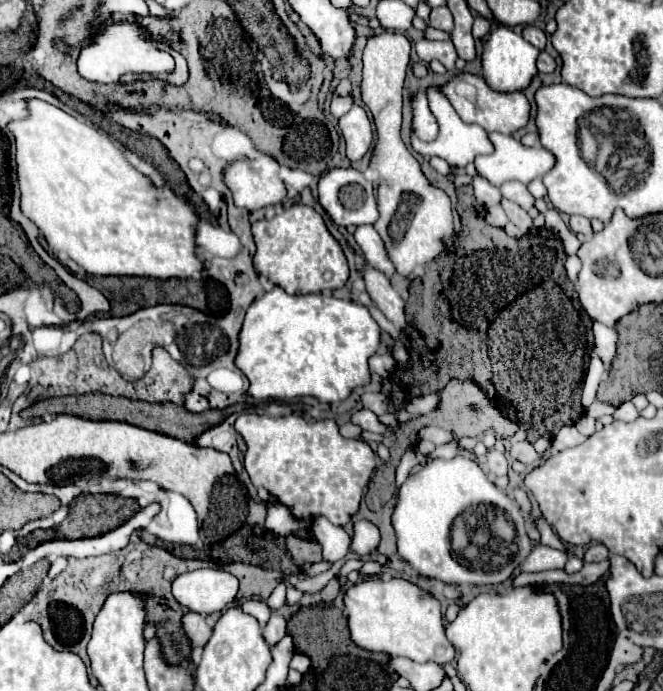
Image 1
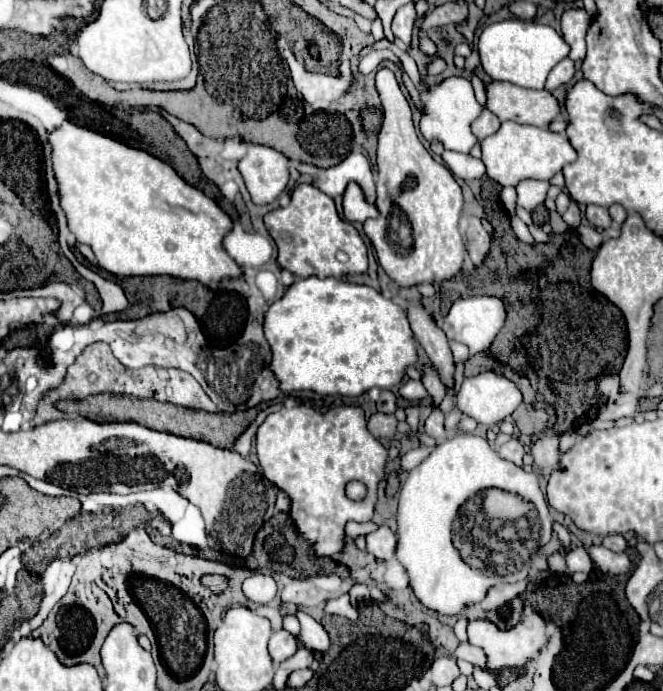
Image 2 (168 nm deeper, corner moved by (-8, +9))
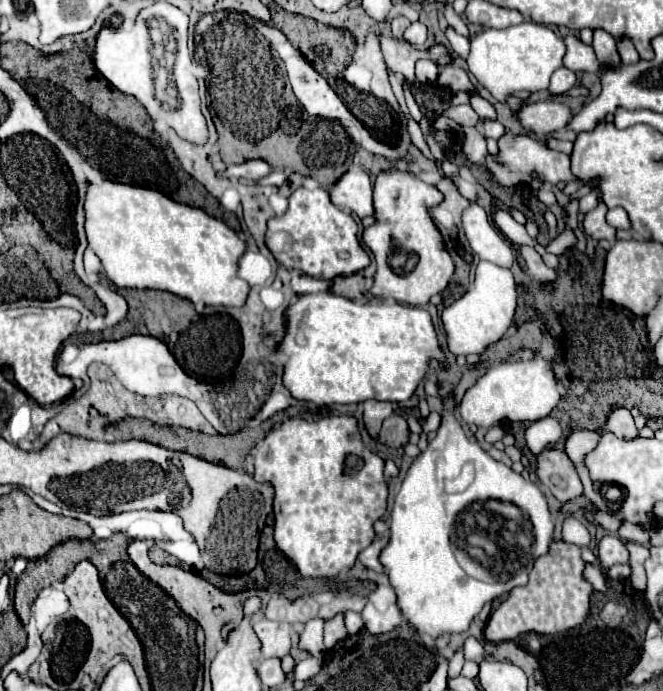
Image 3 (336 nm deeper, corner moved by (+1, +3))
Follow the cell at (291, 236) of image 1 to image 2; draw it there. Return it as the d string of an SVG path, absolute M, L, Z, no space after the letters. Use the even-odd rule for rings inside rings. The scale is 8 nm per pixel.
M299 184L291 194L291 204L287 208L277 208L265 216L265 228L279 248L277 262L281 268L293 272L299 278L321 276L321 278L341 278L347 274L361 274L367 270L367 246L355 226L343 220L337 214L335 202L331 196L321 192L313 184ZM287 232L289 238L281 234ZM339 252L345 252L347 258L341 260Z

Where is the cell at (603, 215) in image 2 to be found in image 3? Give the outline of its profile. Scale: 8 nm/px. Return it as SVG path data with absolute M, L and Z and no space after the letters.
M600 202L598 208L590 210L590 212L584 216L582 226L584 226L584 232L586 232L588 236L592 236L592 238L596 238L596 240L614 240L614 232L616 232L616 230L608 226L608 222L606 222L606 212L608 212L608 208Z

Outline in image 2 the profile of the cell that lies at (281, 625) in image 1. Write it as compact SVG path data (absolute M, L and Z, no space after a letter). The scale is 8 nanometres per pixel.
M277 630L271 640L269 640L269 654L275 666L279 666L281 662L285 662L287 658L291 658L297 652L297 642L295 638L287 632L287 630Z

